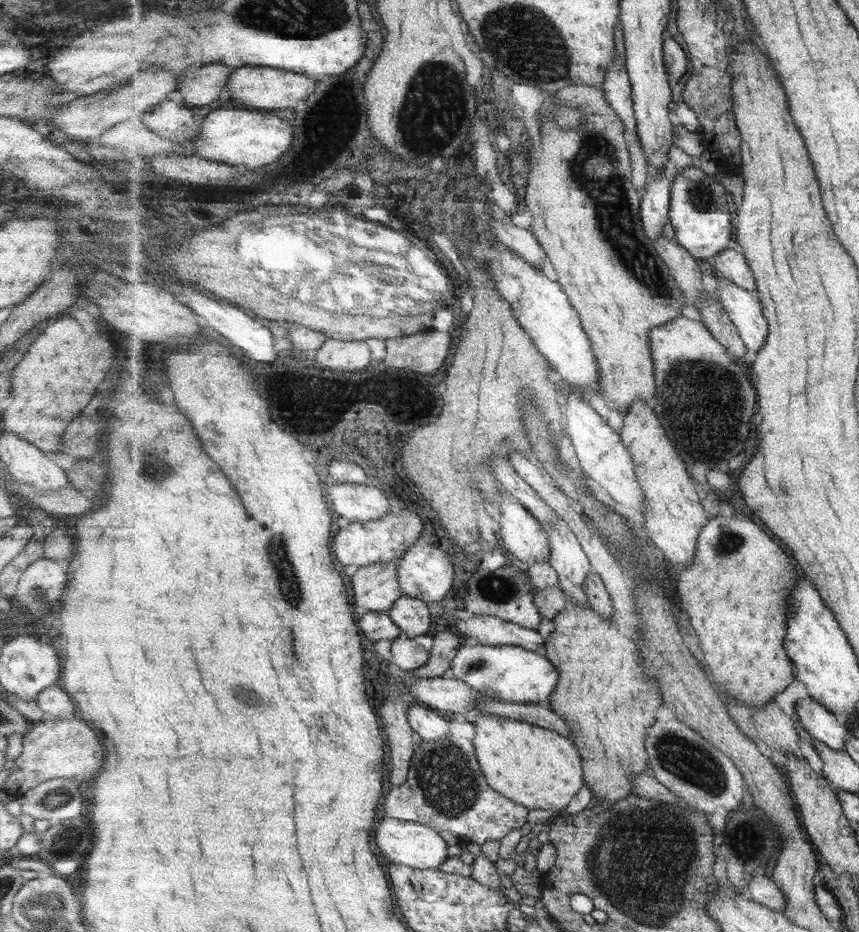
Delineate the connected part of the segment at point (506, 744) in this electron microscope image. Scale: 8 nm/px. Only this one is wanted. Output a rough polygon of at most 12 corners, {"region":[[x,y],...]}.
{"region":[[514,718],[477,719],[491,788],[562,813],[586,785],[575,744]]}

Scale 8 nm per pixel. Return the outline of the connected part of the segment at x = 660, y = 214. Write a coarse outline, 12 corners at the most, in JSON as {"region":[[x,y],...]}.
{"region":[[652,175],[640,202],[642,225],[654,242],[670,222],[673,184]]}

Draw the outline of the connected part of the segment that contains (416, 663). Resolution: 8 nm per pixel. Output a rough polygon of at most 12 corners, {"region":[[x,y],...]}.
{"region":[[414,638],[395,639],[389,666],[411,672],[430,661]]}

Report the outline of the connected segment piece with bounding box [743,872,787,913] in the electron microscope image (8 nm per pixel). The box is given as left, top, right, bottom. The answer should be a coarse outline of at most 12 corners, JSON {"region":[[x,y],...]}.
{"region":[[755,872],[743,893],[771,908],[786,912],[787,898],[763,872]]}

